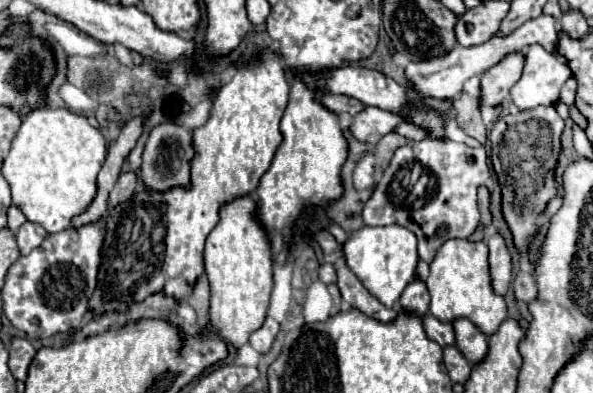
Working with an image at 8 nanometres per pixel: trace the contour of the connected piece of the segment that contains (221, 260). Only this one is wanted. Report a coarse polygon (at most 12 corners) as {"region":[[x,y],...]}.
{"region":[[251,195],[205,243],[209,323],[241,349],[267,317],[271,245]]}

